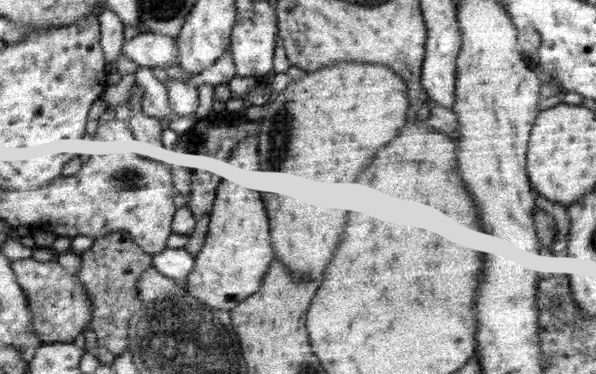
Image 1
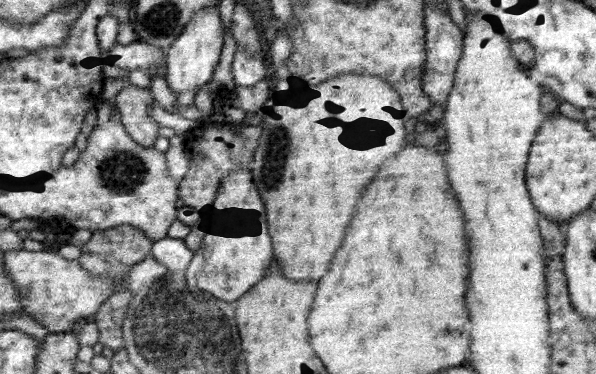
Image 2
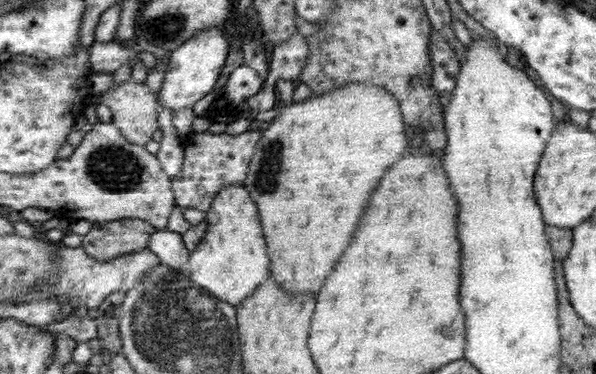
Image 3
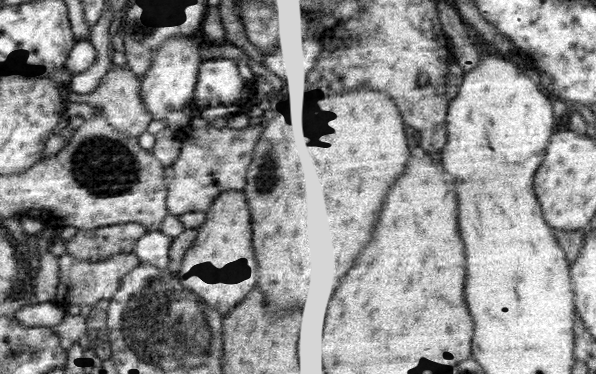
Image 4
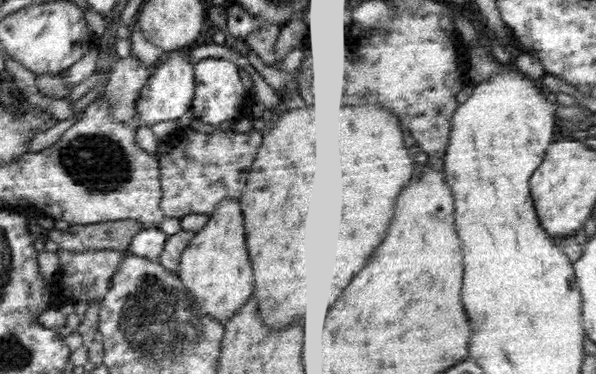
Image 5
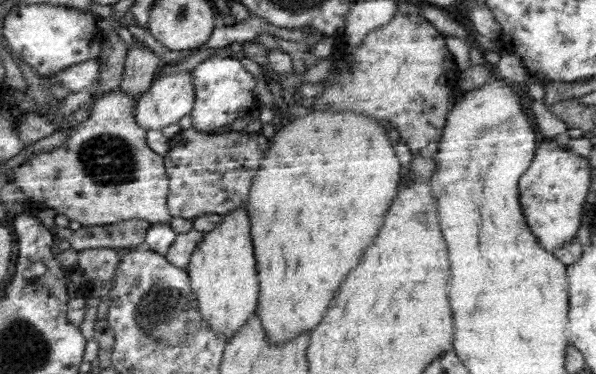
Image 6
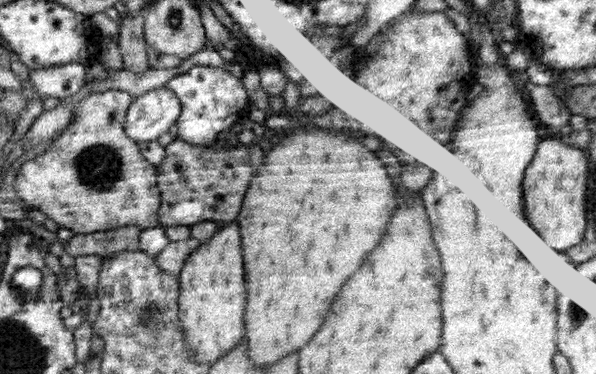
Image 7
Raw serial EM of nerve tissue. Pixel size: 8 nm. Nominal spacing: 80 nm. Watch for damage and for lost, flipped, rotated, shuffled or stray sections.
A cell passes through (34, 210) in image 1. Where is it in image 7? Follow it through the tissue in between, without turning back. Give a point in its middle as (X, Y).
(93, 180)

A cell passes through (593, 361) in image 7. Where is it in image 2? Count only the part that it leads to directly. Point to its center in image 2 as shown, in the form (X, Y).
(592, 260)

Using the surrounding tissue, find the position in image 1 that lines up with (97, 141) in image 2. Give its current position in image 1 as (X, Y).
(98, 135)

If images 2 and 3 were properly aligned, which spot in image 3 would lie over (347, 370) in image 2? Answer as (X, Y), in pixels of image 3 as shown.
(345, 370)

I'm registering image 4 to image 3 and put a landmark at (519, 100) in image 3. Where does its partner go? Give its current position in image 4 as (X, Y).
(520, 96)

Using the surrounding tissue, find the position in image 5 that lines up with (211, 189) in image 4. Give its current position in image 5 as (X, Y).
(210, 191)

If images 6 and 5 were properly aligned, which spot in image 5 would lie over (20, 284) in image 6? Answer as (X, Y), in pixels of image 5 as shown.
(7, 285)

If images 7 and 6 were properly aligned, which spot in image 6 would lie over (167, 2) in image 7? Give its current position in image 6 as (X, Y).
(176, 0)

